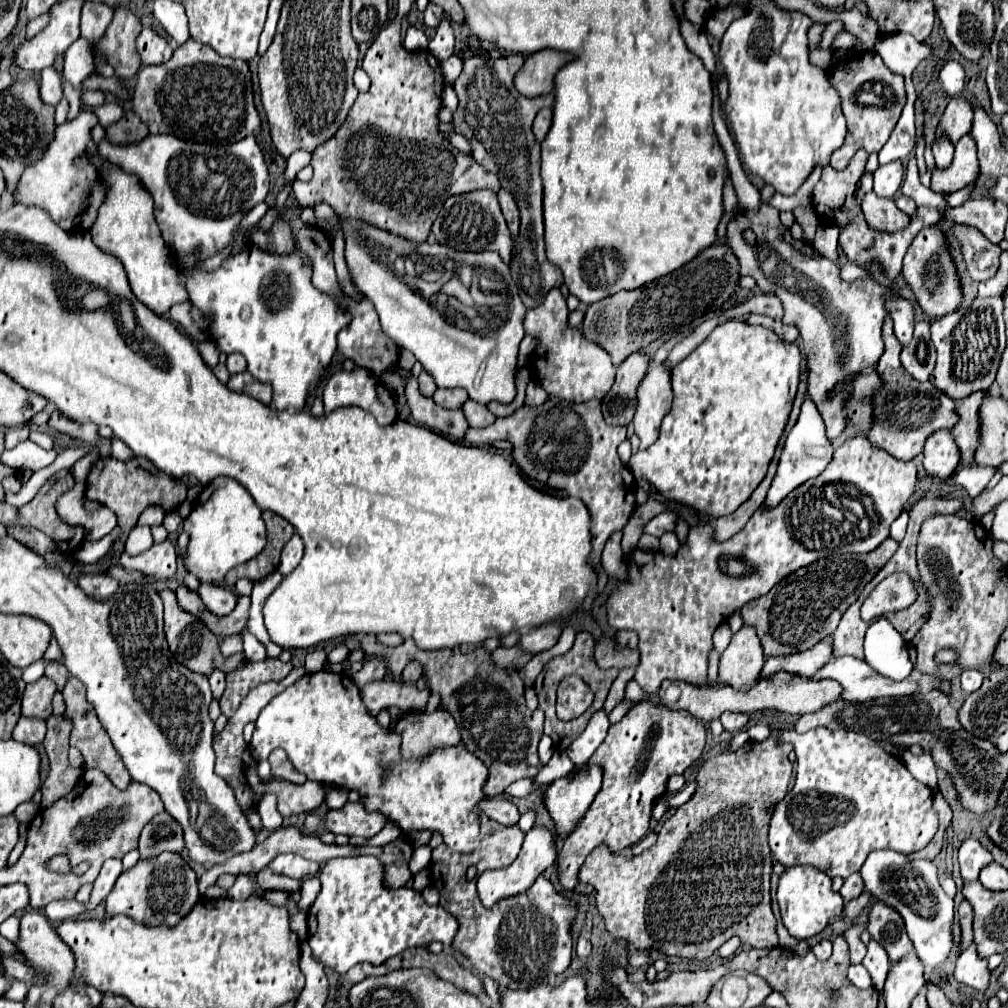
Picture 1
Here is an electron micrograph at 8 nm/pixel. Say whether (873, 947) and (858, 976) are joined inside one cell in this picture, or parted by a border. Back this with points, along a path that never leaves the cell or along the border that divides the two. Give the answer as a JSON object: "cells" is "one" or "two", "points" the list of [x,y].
{"cells":"two","points":[[862,963],[865,966],[865,969],[868,970],[868,972],[870,973],[873,988]]}

